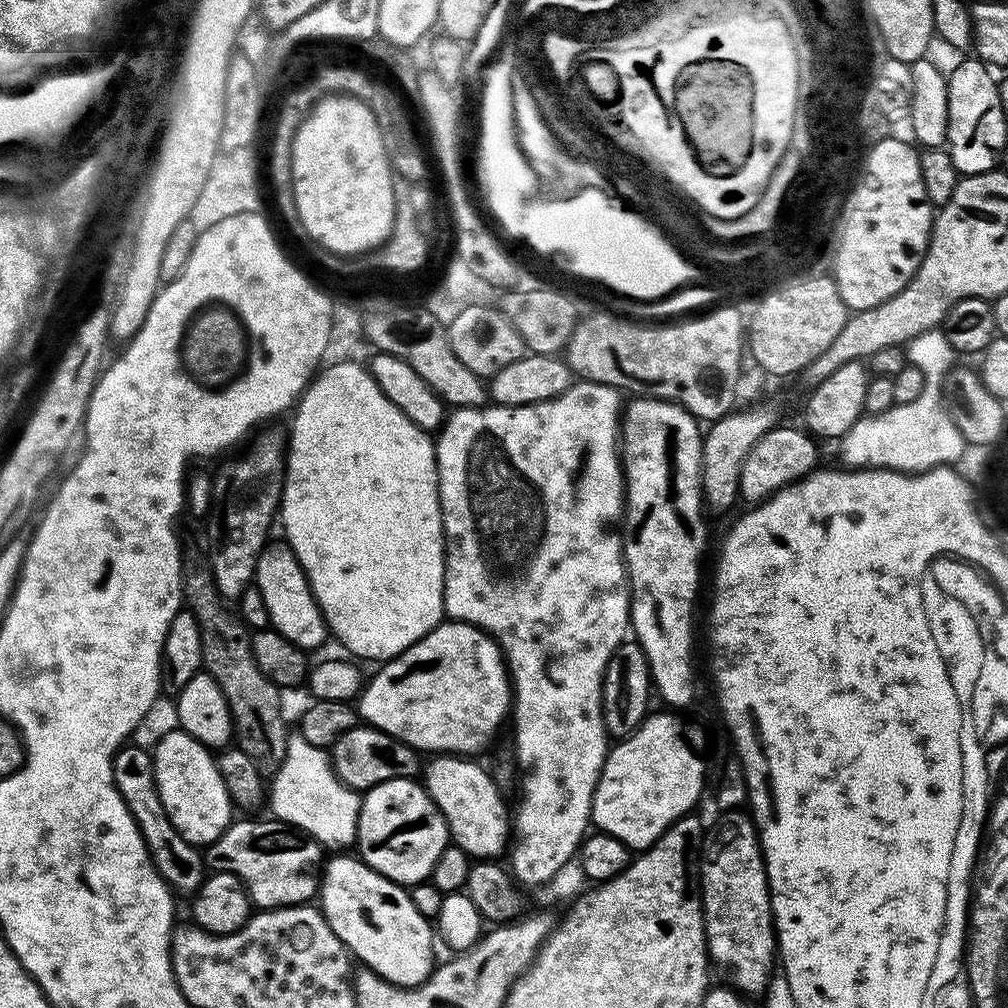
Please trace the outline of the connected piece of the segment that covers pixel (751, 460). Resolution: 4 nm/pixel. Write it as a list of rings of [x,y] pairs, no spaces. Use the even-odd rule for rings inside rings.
[[[777,426],[769,432],[764,432],[758,442],[748,451],[748,456],[740,467],[740,494],[739,499],[745,500],[745,505],[755,506],[768,499],[780,488],[793,484],[801,476],[807,476],[817,467],[816,444],[807,431],[799,432],[796,428]]]

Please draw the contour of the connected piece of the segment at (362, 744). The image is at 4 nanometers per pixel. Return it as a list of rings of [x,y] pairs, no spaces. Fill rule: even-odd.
[[[371,726],[346,730],[346,734],[337,738],[330,749],[332,769],[336,771],[336,776],[347,788],[357,790],[367,790],[387,780],[415,777],[421,767],[419,758],[417,749]]]

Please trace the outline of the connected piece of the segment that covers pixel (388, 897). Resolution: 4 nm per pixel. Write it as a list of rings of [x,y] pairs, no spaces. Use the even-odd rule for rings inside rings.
[[[336,854],[332,861],[325,863],[322,868],[322,879],[318,889],[318,904],[324,916],[328,919],[330,930],[338,934],[344,947],[359,963],[366,968],[373,968],[383,980],[397,984],[399,988],[418,988],[434,971],[432,964],[432,936],[434,928],[429,917],[424,916],[414,906],[409,889],[395,884],[382,874],[364,863],[355,855]]]

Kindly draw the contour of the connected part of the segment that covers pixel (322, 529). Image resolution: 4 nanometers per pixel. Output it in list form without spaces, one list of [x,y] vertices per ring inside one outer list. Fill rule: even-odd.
[[[346,361],[338,365],[325,367],[323,371],[309,383],[308,387],[304,389],[303,396],[300,397],[298,403],[295,405],[294,413],[295,412],[296,417],[292,420],[292,436],[290,432],[290,439],[286,444],[286,456],[290,461],[290,467],[284,473],[284,496],[288,497],[288,499],[292,496],[292,500],[285,499],[278,509],[279,519],[281,521],[284,519],[285,534],[283,533],[283,535],[286,537],[286,543],[290,545],[294,550],[294,554],[300,560],[300,565],[306,574],[308,585],[312,587],[312,593],[318,602],[320,613],[324,616],[324,623],[327,624],[329,633],[331,633],[333,637],[337,636],[337,638],[353,652],[353,654],[351,653],[353,657],[361,656],[361,658],[356,657],[361,661],[376,660],[375,662],[387,662],[394,656],[402,655],[410,646],[414,646],[414,642],[418,642],[426,633],[430,630],[434,630],[442,623],[446,616],[444,611],[444,523],[440,517],[440,495],[438,494],[438,482],[436,481],[436,450],[433,437],[423,428],[416,425],[414,421],[408,418],[406,414],[386,396],[383,390],[379,388],[376,380],[369,372],[369,369],[360,362]]]

